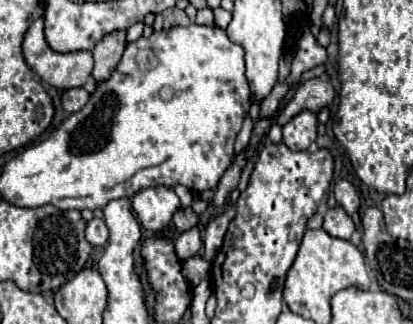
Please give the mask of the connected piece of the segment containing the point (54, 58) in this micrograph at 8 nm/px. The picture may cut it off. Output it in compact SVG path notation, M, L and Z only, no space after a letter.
M37 18L23 40L23 56L39 78L59 90L83 86L93 70L91 52L59 54L53 52L43 36L43 18Z

